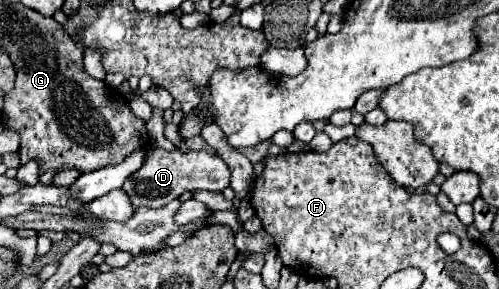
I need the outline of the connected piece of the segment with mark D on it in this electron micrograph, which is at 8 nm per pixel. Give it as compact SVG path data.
M155 146L147 152L147 160L143 160L143 168L139 168L135 176L129 176L125 180L123 190L127 192L133 208L139 208L139 206L163 208L185 190L223 192L229 186L229 180L231 180L231 170L223 162L223 158L219 158L217 154L197 152L197 150L191 150L189 154L181 154L179 150L165 152L163 148Z

